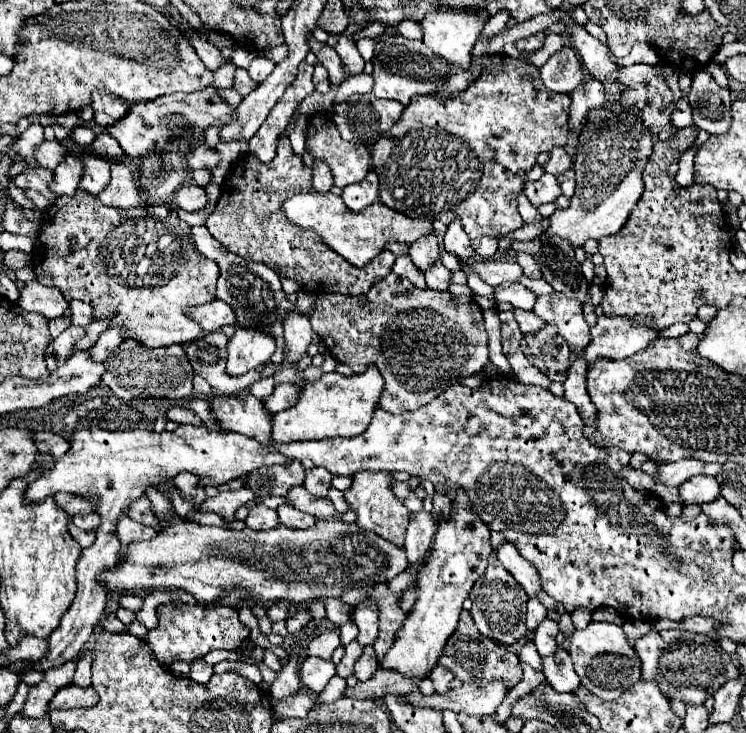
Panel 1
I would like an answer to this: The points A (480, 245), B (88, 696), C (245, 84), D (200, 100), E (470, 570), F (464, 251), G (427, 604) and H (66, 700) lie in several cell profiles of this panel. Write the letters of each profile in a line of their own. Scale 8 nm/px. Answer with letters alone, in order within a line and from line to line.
A
B H
C
D
E G
F

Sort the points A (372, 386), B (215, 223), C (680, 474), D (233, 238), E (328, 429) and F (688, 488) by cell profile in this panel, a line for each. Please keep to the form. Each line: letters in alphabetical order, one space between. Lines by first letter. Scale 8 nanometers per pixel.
A E
B D
C
F

